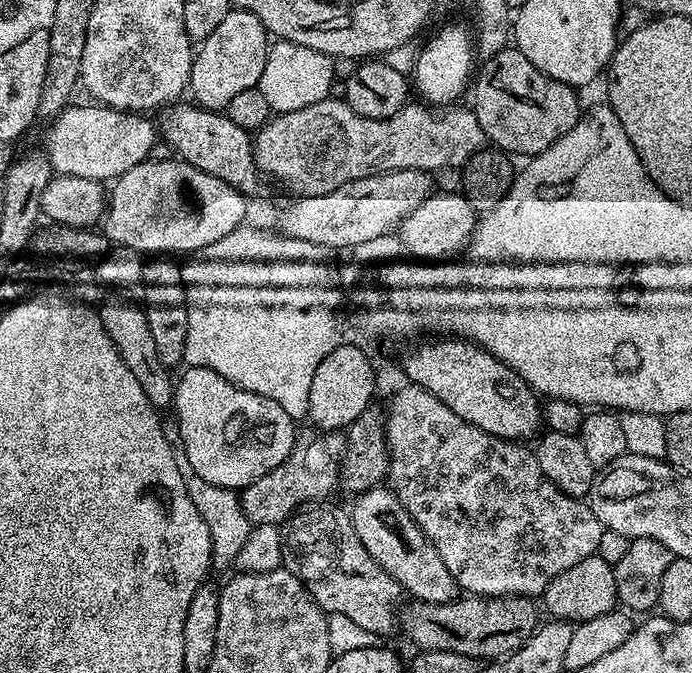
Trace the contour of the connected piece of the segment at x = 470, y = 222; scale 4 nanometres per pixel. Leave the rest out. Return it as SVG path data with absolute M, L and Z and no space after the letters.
M436 190L425 198L418 210L410 210L408 217L399 226L398 235L409 257L420 262L440 262L467 249L472 232L476 229L477 219L478 213L459 191Z

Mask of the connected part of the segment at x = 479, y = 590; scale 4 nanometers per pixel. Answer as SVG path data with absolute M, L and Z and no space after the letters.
M407 387L398 389L386 404L388 470L394 470L394 458L398 466L398 480L394 476L386 480L389 485L398 482L397 498L442 554L446 570L454 574L461 590L473 596L540 598L558 574L578 566L582 558L597 555L604 525L584 500L562 494L554 482L544 479L531 447L486 434L469 420L458 418L434 393Z

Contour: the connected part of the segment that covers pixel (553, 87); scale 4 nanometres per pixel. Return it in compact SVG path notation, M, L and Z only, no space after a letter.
M505 46L501 52L487 57L481 64L484 65L481 68L479 65L470 88L470 107L478 118L478 126L482 126L485 141L501 152L507 152L516 158L537 156L554 146L554 142L558 142L566 130L580 121L582 107L580 108L580 100L576 97L577 89L571 84L563 84L542 74L542 70L538 70L538 66L534 66L534 62L530 62L530 58L526 58L526 54L522 54L519 48Z

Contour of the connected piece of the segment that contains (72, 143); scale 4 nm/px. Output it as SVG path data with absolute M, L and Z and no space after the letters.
M73 103L63 108L57 116L51 117L49 124L52 125L44 136L42 151L47 156L55 175L111 182L116 177L126 174L126 170L151 157L152 148L158 143L158 128L153 121L152 124L148 121L147 115L138 112L119 112L116 108L105 108L103 104L87 103Z

